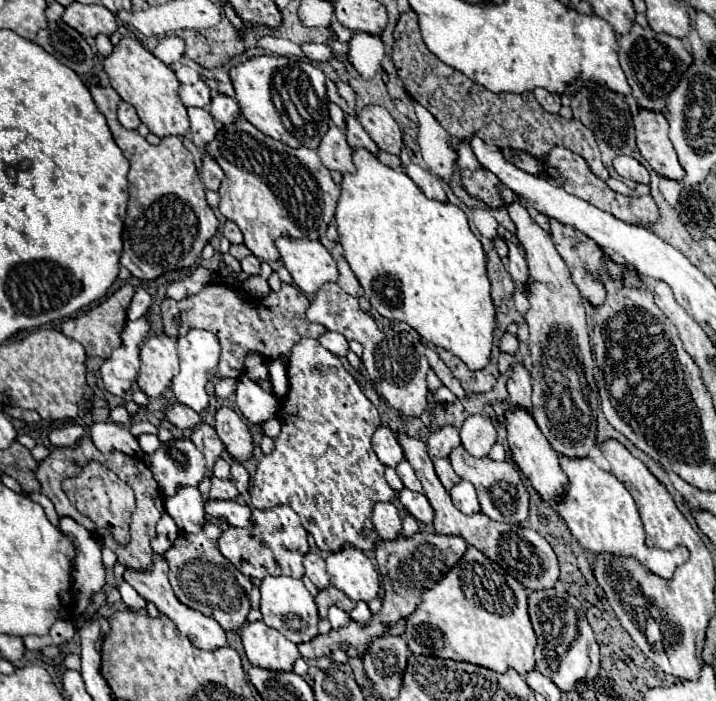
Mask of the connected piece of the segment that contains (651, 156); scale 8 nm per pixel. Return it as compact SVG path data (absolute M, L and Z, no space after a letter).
M638 110L634 114L634 126L640 154L648 160L652 170L658 176L680 182L684 178L684 168L668 138L668 120L660 112Z

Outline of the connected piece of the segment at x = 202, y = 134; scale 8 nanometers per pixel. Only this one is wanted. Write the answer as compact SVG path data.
M188 108L188 116L190 116L190 134L192 134L192 142L200 148L204 148L208 142L214 140L216 136L216 126L214 126L214 118L208 110L204 108Z

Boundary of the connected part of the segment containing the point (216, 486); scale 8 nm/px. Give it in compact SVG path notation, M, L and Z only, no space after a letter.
M212 476L210 480L212 480L212 490L210 490L212 500L234 500L238 496L238 490L232 484L232 480L220 480L216 476Z

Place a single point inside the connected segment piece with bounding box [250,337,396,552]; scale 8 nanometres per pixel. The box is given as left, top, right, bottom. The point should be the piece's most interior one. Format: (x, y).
(323, 467)

